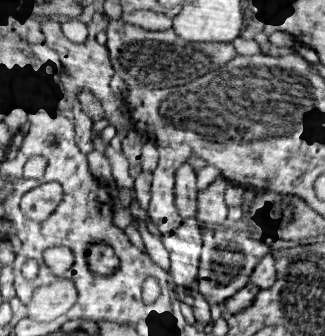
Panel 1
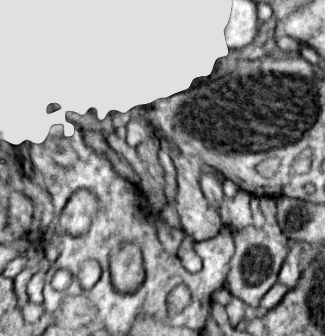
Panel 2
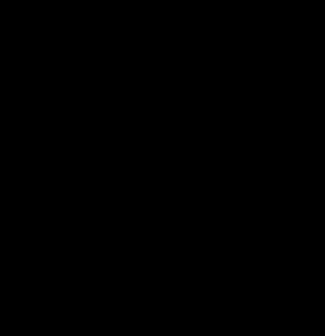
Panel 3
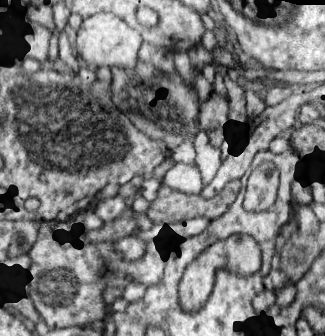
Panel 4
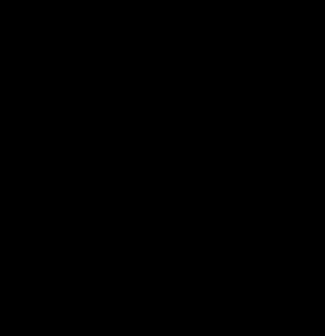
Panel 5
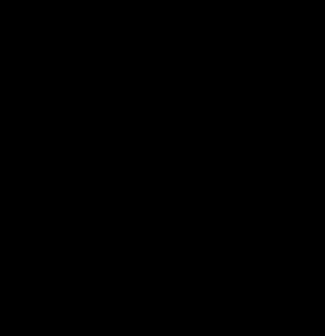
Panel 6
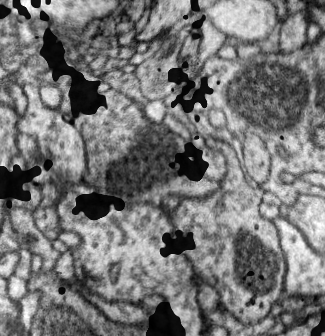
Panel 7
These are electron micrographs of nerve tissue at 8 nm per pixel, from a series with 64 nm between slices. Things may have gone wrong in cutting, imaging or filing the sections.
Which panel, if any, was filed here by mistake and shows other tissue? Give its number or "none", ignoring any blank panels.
none

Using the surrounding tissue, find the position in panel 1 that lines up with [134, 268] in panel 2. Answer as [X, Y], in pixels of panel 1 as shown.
[108, 254]

